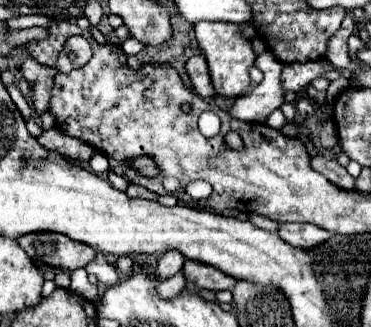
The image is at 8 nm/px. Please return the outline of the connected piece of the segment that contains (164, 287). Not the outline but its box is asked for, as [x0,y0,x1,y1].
[158,272,186,298]

